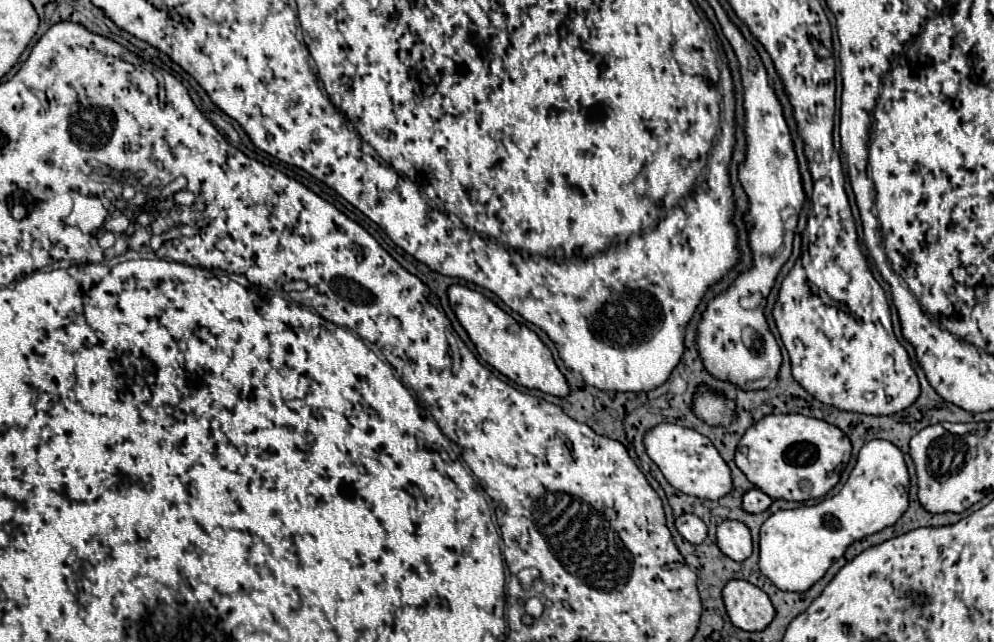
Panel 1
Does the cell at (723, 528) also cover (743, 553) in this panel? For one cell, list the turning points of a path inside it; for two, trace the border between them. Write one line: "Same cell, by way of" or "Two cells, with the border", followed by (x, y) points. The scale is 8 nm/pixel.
Same cell, by way of (736, 541), (745, 549)

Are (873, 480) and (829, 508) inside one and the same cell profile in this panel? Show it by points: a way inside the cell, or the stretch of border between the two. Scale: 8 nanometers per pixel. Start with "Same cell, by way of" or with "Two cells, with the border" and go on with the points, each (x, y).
Same cell, by way of (872, 494), (855, 510)

